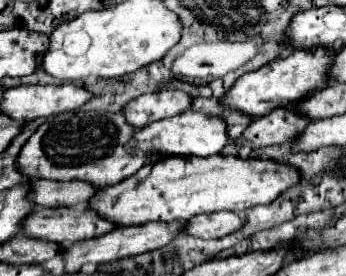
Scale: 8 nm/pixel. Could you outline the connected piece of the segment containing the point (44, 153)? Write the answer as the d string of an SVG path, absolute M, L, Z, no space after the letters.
M74 110L74 112L56 114L56 116L48 118L44 124L40 124L40 128L22 146L16 166L18 166L18 170L24 170L24 176L28 176L30 180L80 178L80 180L90 180L96 186L110 186L110 184L116 184L116 182L136 174L136 170L140 170L140 166L146 166L148 162L156 160L154 154L144 154L140 150L132 150L132 152L126 150L126 144L132 140L134 132L136 130L128 122L124 122L124 116L120 112L114 114L114 112L104 112L104 110Z

